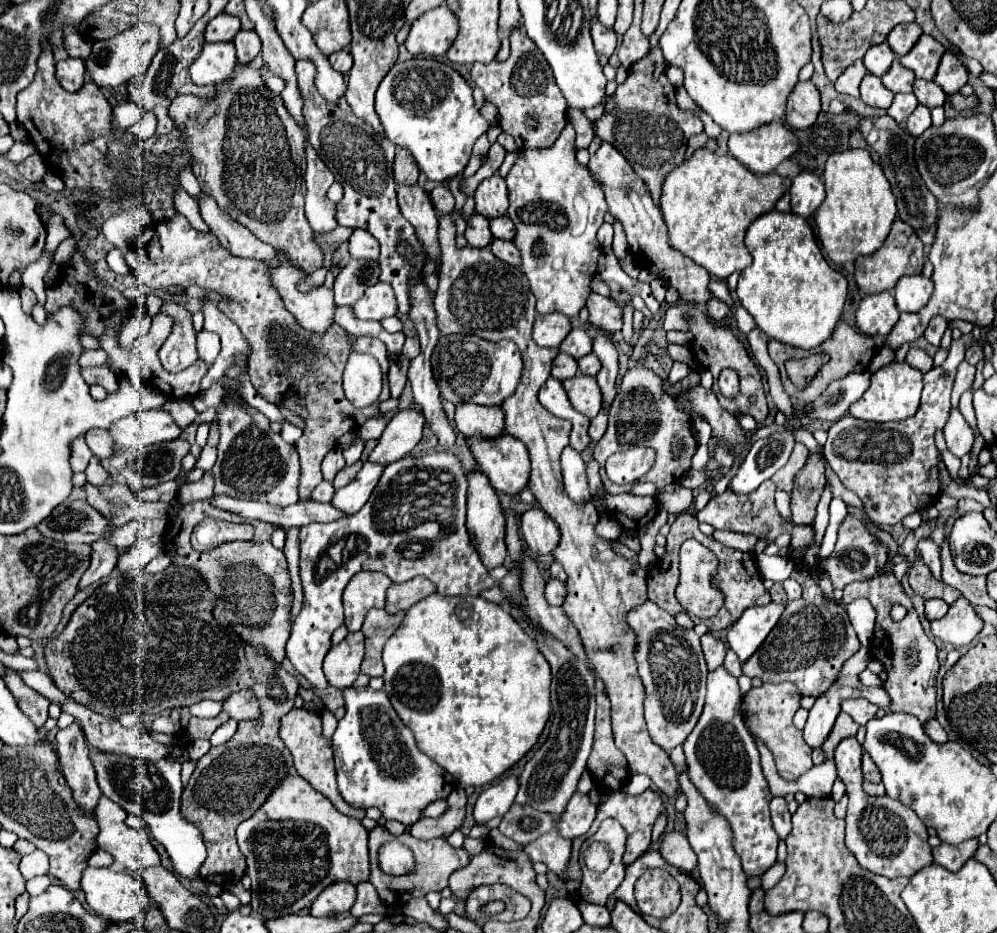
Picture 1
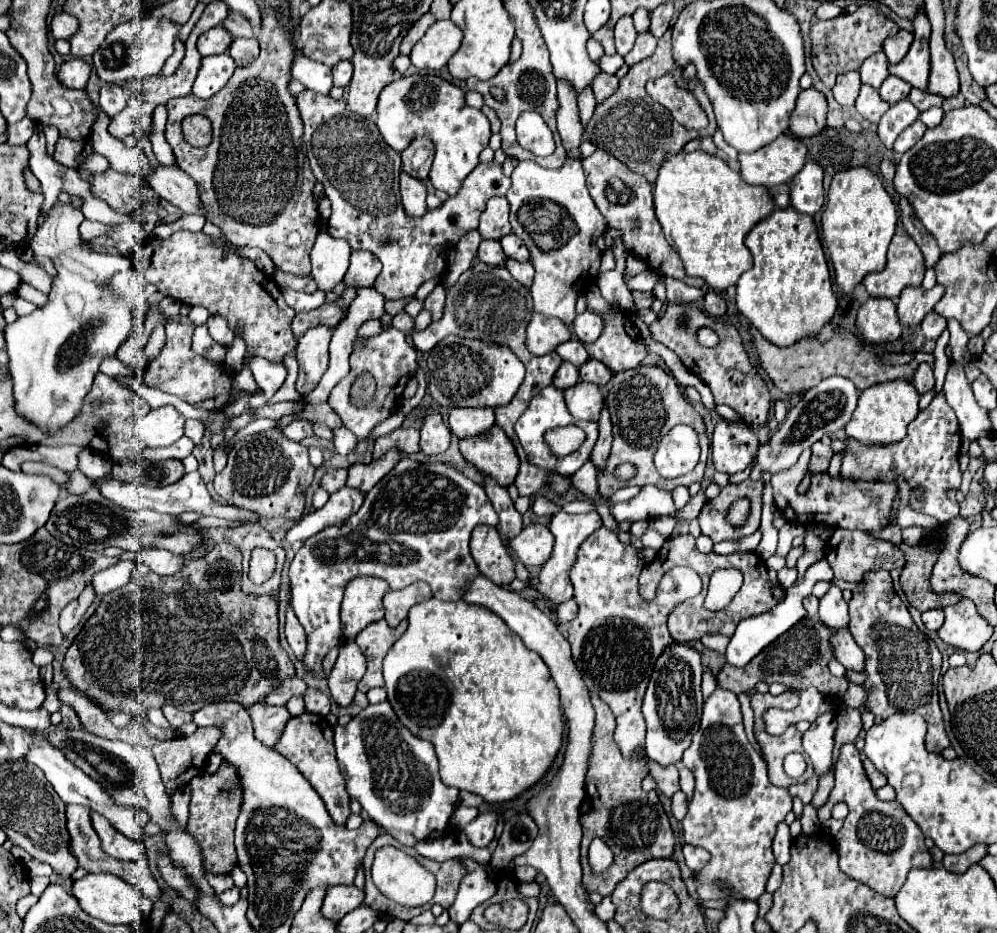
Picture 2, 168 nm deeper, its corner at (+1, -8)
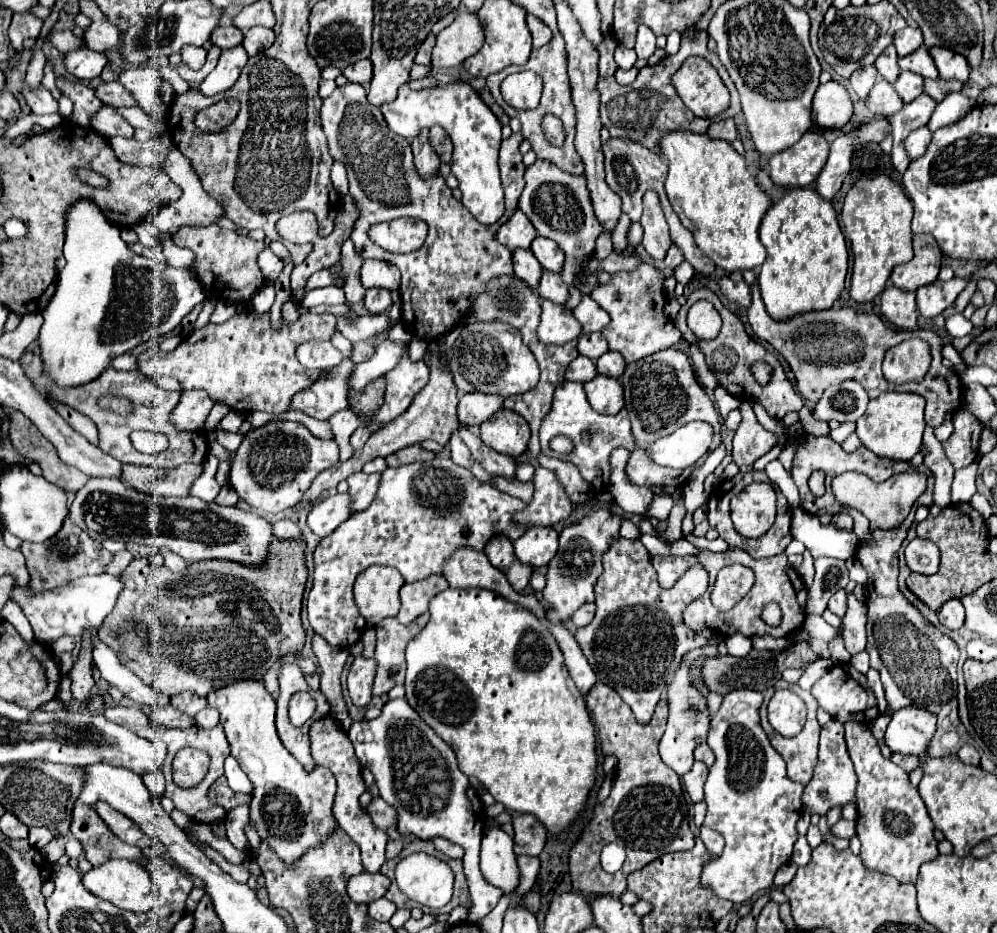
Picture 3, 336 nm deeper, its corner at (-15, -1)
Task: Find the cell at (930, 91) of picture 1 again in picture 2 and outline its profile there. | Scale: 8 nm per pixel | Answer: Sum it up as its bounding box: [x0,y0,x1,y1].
[908,89,944,111]

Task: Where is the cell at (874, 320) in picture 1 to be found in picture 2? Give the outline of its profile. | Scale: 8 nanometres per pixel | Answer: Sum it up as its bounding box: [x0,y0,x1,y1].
[856,297,902,343]

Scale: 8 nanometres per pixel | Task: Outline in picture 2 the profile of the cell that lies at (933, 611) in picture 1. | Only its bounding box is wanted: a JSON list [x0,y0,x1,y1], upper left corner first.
[922,609,944,631]

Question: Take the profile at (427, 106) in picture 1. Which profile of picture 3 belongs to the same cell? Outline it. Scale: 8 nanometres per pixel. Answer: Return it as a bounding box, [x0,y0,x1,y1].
[380,80,504,224]

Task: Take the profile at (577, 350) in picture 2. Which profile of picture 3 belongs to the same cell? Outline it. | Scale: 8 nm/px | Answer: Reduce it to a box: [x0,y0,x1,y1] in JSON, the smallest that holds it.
[578,332,608,362]

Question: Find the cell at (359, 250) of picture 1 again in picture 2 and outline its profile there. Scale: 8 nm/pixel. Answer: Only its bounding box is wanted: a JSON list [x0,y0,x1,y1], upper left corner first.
[344,251,380,287]

